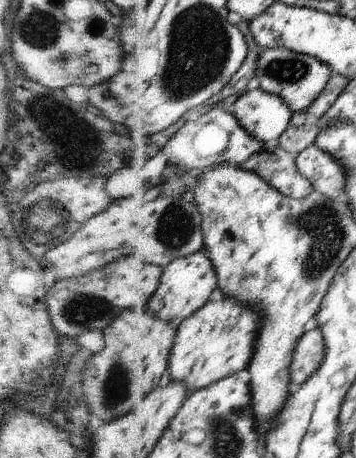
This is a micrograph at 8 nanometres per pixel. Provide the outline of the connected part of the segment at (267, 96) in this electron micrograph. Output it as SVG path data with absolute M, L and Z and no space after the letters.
M262 88L246 91L234 108L240 124L266 144L282 138L290 129L295 112L282 95Z

